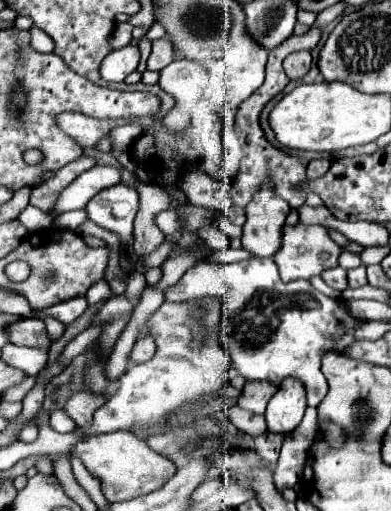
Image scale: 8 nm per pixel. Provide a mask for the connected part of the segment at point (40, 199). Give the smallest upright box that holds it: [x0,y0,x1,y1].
[29,155,95,213]

